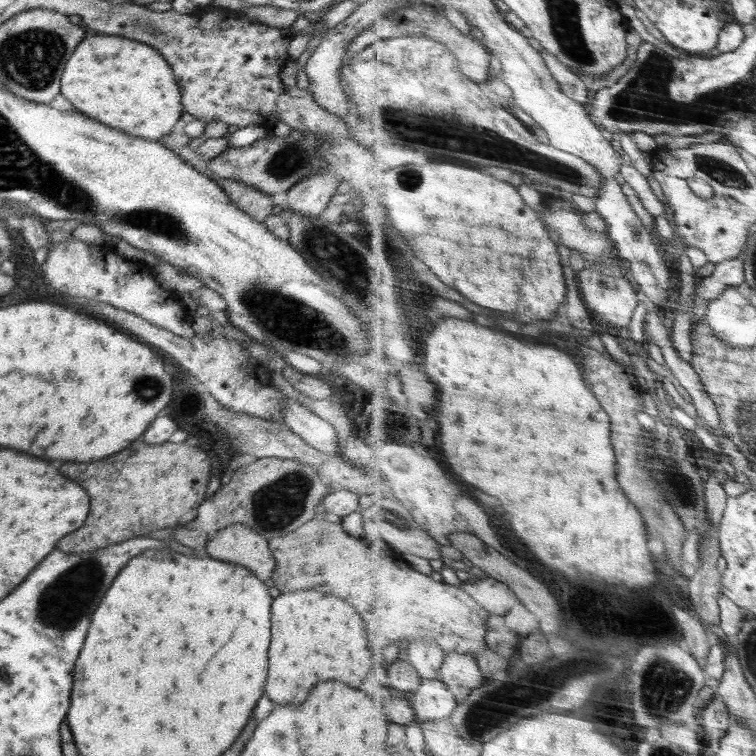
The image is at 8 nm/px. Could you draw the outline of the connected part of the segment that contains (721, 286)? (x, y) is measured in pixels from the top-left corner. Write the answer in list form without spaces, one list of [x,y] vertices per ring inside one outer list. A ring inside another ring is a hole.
[[[742,254],[736,259],[717,264],[712,275],[701,279],[701,286],[696,293],[697,305],[696,318],[693,322],[693,338],[695,328],[702,324],[706,318],[709,302],[724,294],[728,288],[740,286],[744,282],[747,282],[747,275]]]

